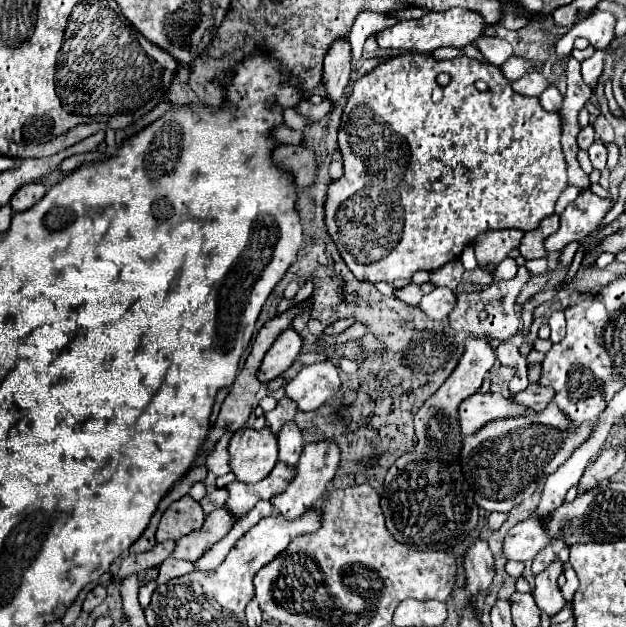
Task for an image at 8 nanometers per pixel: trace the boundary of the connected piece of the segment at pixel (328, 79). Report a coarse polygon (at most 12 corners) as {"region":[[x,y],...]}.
{"region":[[333,41],[323,61],[323,83],[337,105],[351,75],[351,45]]}

